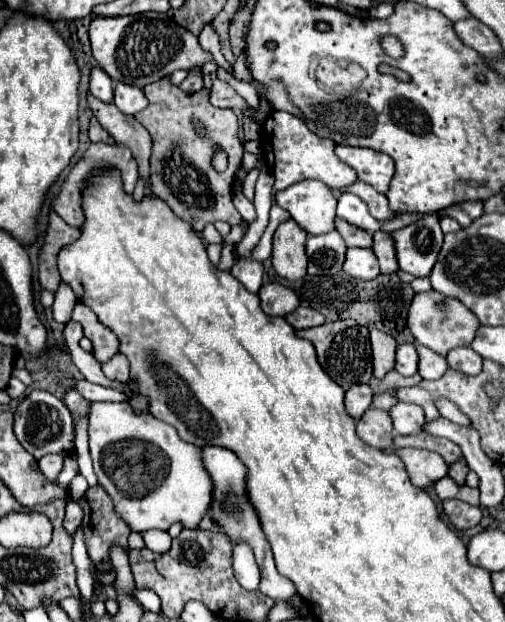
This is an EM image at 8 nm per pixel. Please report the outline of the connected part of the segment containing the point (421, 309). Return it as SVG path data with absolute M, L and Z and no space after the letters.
M429 289L425 293L415 293L415 297L409 305L407 325L417 343L429 347L431 351L435 351L439 355L445 355L449 349L471 345L471 341L479 329L479 319L459 299L447 297L435 289Z

